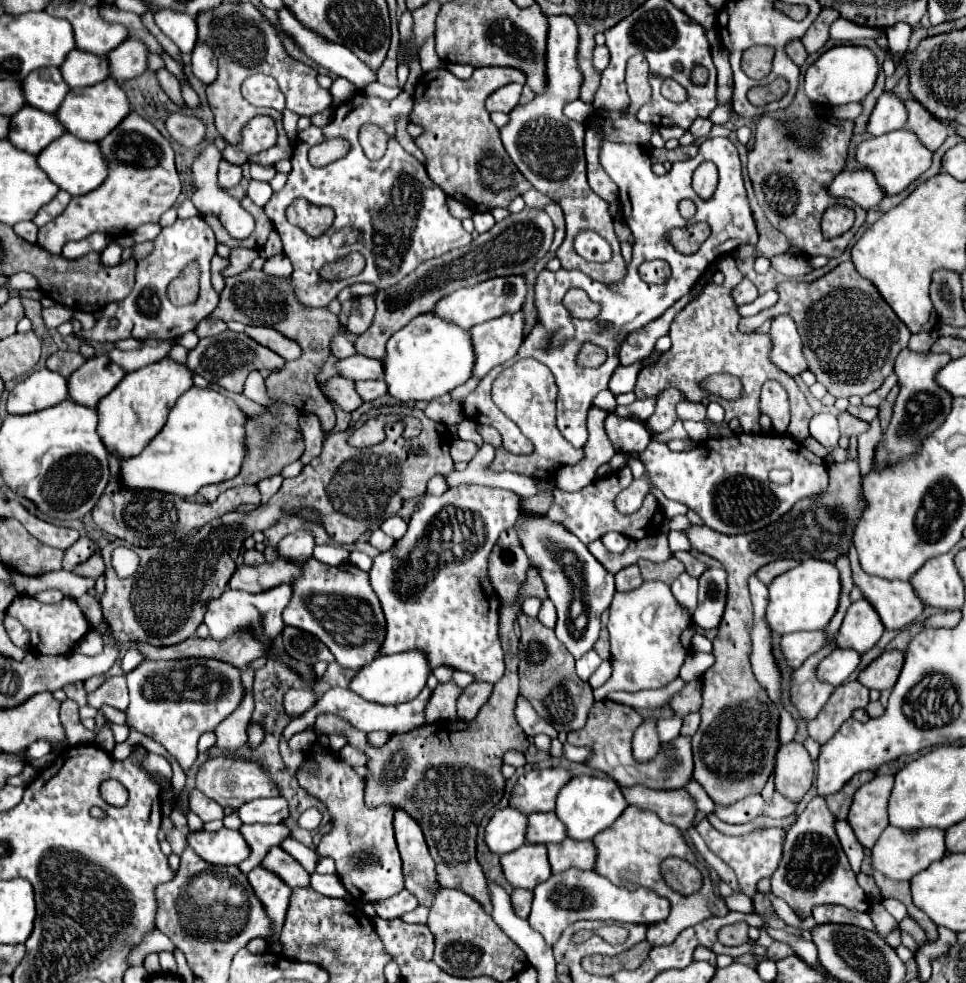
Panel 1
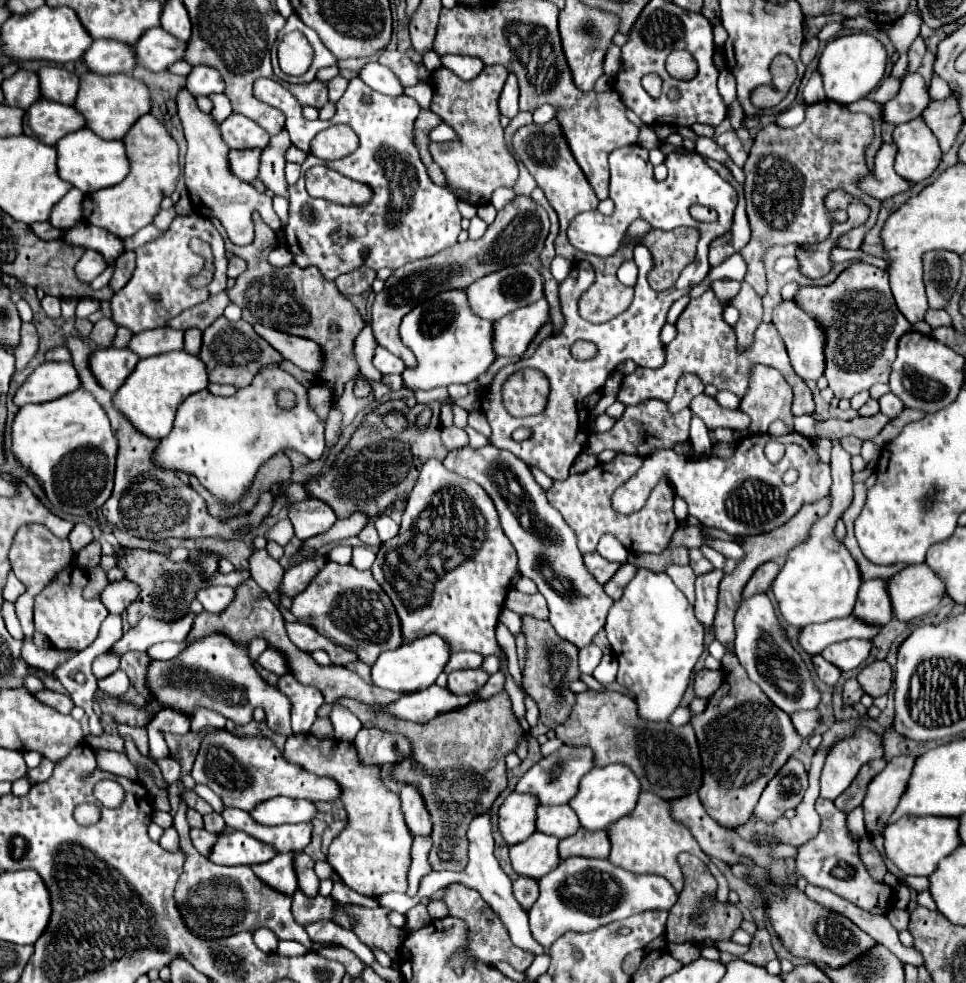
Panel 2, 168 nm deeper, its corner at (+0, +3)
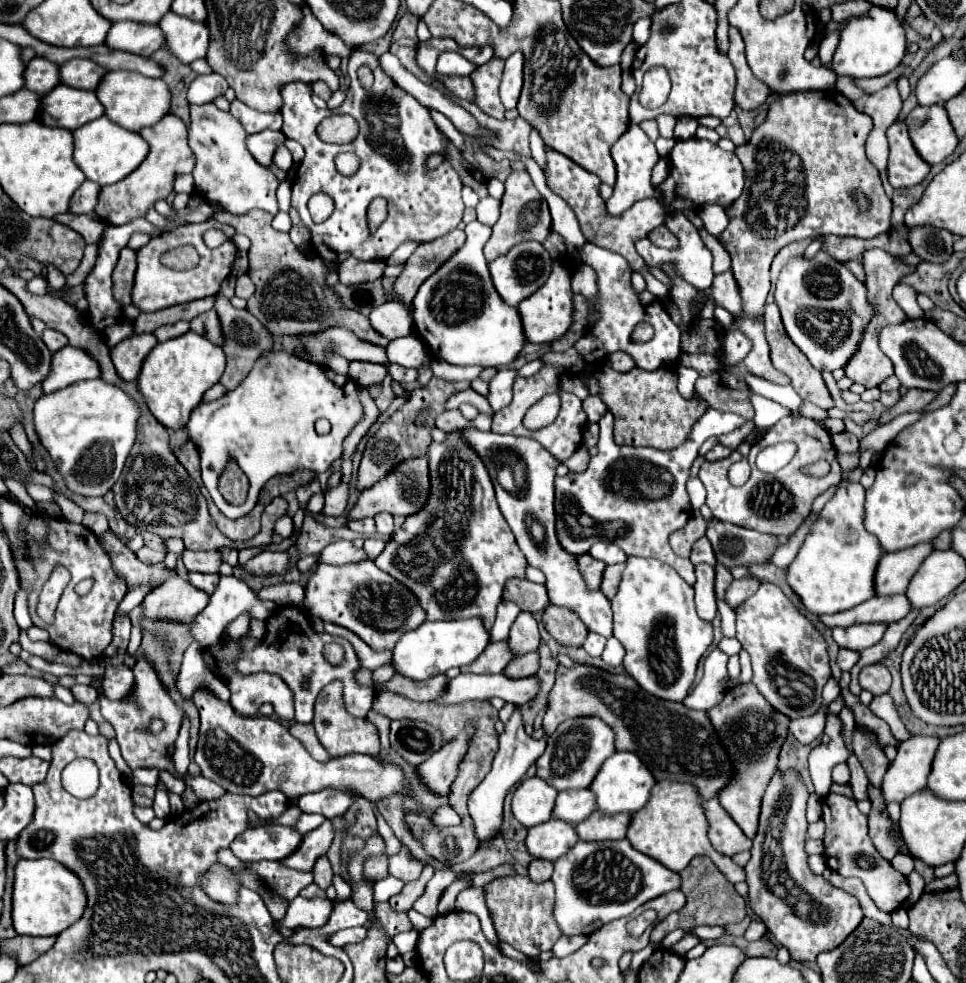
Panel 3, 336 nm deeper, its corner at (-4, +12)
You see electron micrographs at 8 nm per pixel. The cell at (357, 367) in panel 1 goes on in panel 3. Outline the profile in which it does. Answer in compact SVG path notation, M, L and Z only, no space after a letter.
M415 333L401 339L393 339L385 351L389 363L397 363L401 367L419 369L425 361L429 361L429 349L423 341L419 341L419 335Z

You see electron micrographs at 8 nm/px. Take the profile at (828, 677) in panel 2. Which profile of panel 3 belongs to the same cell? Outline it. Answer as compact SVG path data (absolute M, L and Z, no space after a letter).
M839 649L837 653L837 665L841 667L841 671L849 671L859 659L857 651L849 651L849 649Z

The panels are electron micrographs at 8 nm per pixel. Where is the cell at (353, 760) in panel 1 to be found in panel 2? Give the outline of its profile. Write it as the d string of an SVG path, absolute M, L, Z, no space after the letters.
M361 728L355 746L359 746L359 758L367 764L399 764L405 756L413 754L411 742L403 734L391 734L381 728Z

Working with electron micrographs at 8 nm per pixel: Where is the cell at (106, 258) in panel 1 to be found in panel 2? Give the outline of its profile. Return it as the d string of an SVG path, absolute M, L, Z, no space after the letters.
M85 250L81 260L75 264L75 274L85 284L91 282L93 278L97 278L103 270L105 270L105 260L95 250Z

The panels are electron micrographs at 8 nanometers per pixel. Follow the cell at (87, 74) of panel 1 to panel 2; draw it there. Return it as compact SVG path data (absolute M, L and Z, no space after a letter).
M95 40L93 46L83 56L85 66L97 74L131 74L137 66L137 56L133 46L119 40Z

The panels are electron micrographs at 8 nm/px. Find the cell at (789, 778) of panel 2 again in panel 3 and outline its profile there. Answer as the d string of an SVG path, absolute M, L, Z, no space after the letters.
M797 769L775 771L761 801L759 829L753 837L751 859L745 865L751 909L767 925L773 939L789 949L795 961L815 961L821 951L841 945L863 921L855 897L809 871L803 849L807 841L807 799L809 789Z

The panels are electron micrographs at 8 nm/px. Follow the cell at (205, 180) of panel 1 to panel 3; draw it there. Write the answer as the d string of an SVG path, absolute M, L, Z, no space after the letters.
M213 103L191 105L191 127L189 127L189 147L195 153L195 191L211 203L219 203L225 211L243 215L251 209L263 209L267 213L277 213L277 177L263 165L259 165L245 147L245 129L241 123Z

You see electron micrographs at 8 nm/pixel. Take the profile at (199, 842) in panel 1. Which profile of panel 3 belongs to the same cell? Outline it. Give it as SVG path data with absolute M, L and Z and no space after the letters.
M255 827L241 833L241 837L235 837L231 851L241 861L281 861L297 849L301 839L303 835L295 833L291 827Z

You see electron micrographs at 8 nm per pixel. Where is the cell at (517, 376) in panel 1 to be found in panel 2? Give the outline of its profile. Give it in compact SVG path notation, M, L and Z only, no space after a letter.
M519 370L503 386L503 402L512 416L536 415L543 412L547 400L547 378L537 370Z

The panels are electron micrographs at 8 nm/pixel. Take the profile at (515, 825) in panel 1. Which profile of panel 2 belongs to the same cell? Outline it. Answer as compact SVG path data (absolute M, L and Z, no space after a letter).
M511 792L499 808L499 830L507 844L527 840L535 832L539 800L535 794Z

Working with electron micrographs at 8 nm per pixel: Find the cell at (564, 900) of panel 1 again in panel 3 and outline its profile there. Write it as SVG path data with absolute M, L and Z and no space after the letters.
M627 839L621 841L601 841L601 843L587 843L587 841L577 841L571 851L567 851L563 857L555 861L555 871L551 877L555 885L555 909L553 917L561 929L563 935L573 937L573 935L591 935L605 923L611 923L619 917L631 915L637 907L643 903L669 893L671 889L679 889L679 873L667 869L659 861L631 849Z

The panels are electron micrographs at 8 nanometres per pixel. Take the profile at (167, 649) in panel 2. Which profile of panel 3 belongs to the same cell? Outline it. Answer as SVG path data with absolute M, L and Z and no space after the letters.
M221 575L219 587L217 587L215 593L211 595L209 605L195 617L195 621L193 621L193 625L191 625L191 637L193 637L195 641L199 641L203 647L207 647L207 645L211 645L211 641L215 643L215 641L225 633L227 625L229 625L231 621L235 621L239 615L247 613L249 619L261 619L261 621L265 621L265 619L271 617L271 613L275 611L275 607L277 607L277 605L275 605L273 601L261 601L259 595L253 593L253 589L249 589L249 585L247 585L245 581L241 581L241 579L237 579L235 575L233 575L233 577Z

